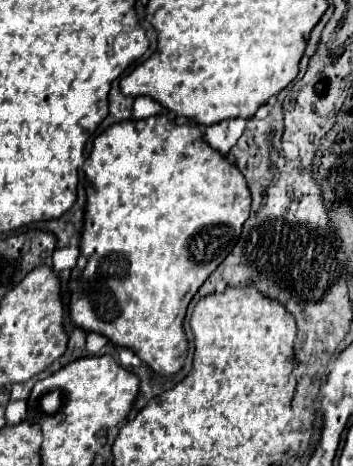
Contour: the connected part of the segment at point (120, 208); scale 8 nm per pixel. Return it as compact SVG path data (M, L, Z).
M157 114L145 120L123 120L107 128L103 134L99 134L93 142L91 156L85 164L85 176L87 176L87 210L85 210L85 226L81 234L81 256L77 266L71 272L69 290L71 290L71 320L85 328L87 332L99 332L107 336L115 346L127 346L135 350L135 354L157 374L171 376L179 372L185 364L189 342L183 330L183 320L187 314L187 306L195 292L201 288L201 284L209 278L209 274L227 258L227 254L233 250L241 236L241 228L245 220L249 218L251 208L251 192L245 186L245 176L237 170L235 164L231 164L221 152L213 150L205 140L199 126L191 124L177 124L167 114Z

